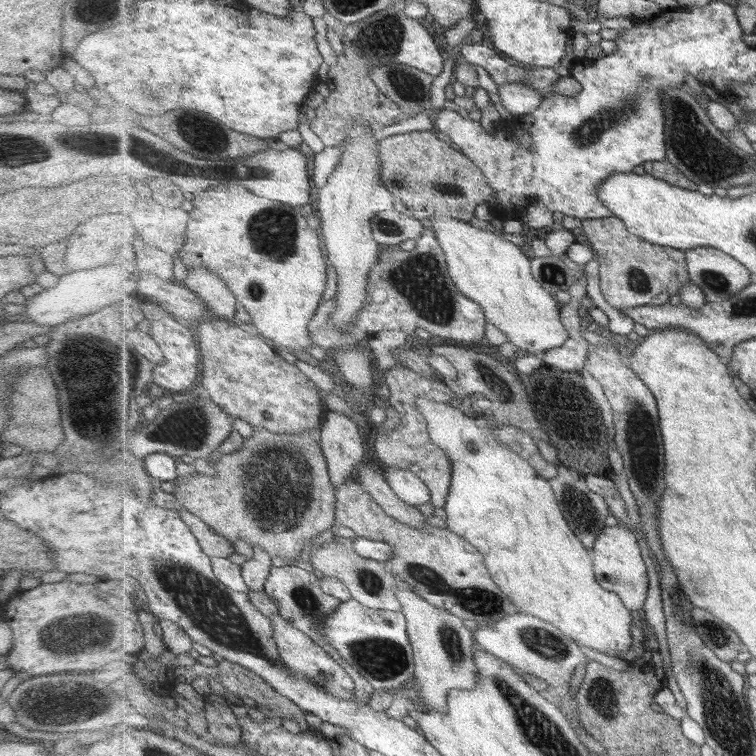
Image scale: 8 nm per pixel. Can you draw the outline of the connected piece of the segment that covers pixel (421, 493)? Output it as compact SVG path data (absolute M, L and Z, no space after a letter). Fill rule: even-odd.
M397 467L383 468L391 488L407 503L421 506L431 502L430 488L422 478L410 470Z

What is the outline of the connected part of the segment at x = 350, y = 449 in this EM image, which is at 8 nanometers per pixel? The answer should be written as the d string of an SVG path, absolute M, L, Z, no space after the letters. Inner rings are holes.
M333 411L328 414L321 428L322 452L337 490L345 481L355 478L357 468L367 454L361 427L354 421L354 416Z

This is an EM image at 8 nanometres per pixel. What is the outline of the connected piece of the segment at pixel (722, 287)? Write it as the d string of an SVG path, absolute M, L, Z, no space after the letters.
M713 247L686 250L690 280L701 287L709 302L724 302L751 285L751 271L739 259Z

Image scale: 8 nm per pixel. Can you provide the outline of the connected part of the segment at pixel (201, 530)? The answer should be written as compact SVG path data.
M178 509L177 512L179 513L181 520L189 526L189 530L193 532L193 536L197 538L197 542L199 542L199 546L203 548L205 554L208 554L211 557L227 557L235 552L235 548L233 548L231 541L223 538L223 536L219 535L199 517L187 510Z

